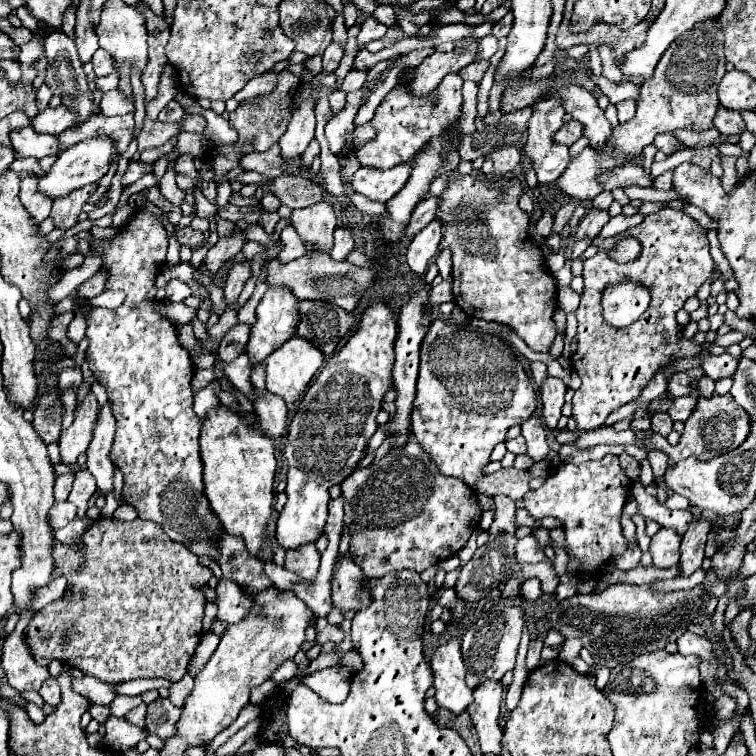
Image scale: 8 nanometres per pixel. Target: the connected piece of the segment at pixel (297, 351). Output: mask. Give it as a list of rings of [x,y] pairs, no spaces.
[[[294,336],[278,350],[274,350],[266,360],[266,386],[270,392],[282,396],[288,406],[294,406],[302,400],[312,376],[318,372],[322,362],[324,362],[324,354],[316,346],[312,346],[308,340]]]

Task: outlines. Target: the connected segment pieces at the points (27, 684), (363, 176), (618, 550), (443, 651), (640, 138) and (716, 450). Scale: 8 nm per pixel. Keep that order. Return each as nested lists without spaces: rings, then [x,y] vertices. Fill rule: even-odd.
[[[20,616],[12,634],[4,638],[2,646],[2,668],[8,676],[8,684],[22,690],[38,690],[42,680],[50,678],[46,666],[38,666],[36,658],[26,642],[26,628],[32,616]]]
[[[406,160],[390,170],[374,170],[374,168],[362,166],[352,176],[350,188],[370,200],[386,202],[396,192],[402,190],[406,180],[410,178],[410,170],[412,170],[412,160]]]
[[[606,454],[598,462],[560,464],[538,490],[530,490],[524,496],[524,508],[534,518],[554,516],[562,520],[570,556],[583,561],[581,573],[595,575],[612,556],[618,556],[628,548],[628,540],[624,538],[620,524],[628,492],[630,478],[620,468],[618,456]]]
[[[450,638],[440,644],[430,660],[434,672],[434,688],[438,706],[460,714],[472,700],[472,690],[466,686],[466,666],[460,652],[460,640]]]
[[[710,20],[710,24],[702,24],[702,28],[694,28],[694,32],[686,32],[670,44],[670,48],[662,54],[658,68],[654,70],[654,80],[640,88],[640,100],[636,108],[636,116],[614,128],[612,146],[618,148],[624,156],[638,156],[646,144],[654,142],[658,132],[672,132],[676,128],[686,130],[708,130],[714,126],[714,116],[718,110],[718,84],[724,70],[724,36],[722,30]]]
[[[714,392],[710,398],[698,396],[696,408],[686,420],[686,428],[676,446],[670,446],[662,436],[654,436],[654,444],[658,444],[658,448],[662,448],[672,460],[686,460],[686,456],[694,456],[698,460],[712,460],[716,456],[734,450],[740,442],[744,442],[748,432],[750,428],[748,428],[748,416],[744,408],[740,408],[730,394],[720,396]]]

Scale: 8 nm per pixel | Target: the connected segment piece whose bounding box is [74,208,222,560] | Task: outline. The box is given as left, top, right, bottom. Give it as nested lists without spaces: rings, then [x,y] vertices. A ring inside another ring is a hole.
[[[148,208],[134,210],[132,218],[126,226],[114,228],[114,234],[106,240],[92,236],[92,256],[102,258],[102,272],[106,272],[106,290],[122,290],[126,292],[126,300],[116,310],[90,306],[88,300],[76,296],[76,308],[86,316],[86,362],[96,376],[98,384],[104,386],[108,400],[112,404],[112,414],[116,418],[116,436],[112,442],[110,458],[124,474],[124,490],[122,502],[134,506],[138,516],[144,520],[152,520],[162,526],[162,530],[176,542],[182,542],[196,556],[212,556],[218,560],[216,550],[208,544],[212,538],[222,534],[222,526],[218,518],[210,512],[206,504],[206,496],[202,492],[202,460],[198,452],[198,438],[202,420],[192,410],[192,390],[188,378],[194,376],[194,368],[188,352],[180,346],[176,336],[176,326],[158,312],[157,301],[148,300],[150,288],[154,288],[158,270],[166,262],[168,236],[162,220],[168,218],[168,212],[162,210],[160,216],[154,216]]]

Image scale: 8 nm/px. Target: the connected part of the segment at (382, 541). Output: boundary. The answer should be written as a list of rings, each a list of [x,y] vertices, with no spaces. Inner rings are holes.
[[[414,436],[410,438],[410,444],[402,448],[402,452],[386,454],[378,464],[352,472],[342,482],[342,494],[346,498],[344,522],[352,530],[350,554],[354,556],[358,566],[364,566],[364,574],[368,578],[378,578],[386,572],[402,568],[422,572],[432,564],[456,556],[464,548],[480,520],[480,504],[478,500],[474,500],[474,492],[470,492],[470,488],[466,488],[462,480],[454,476],[442,476],[434,468],[434,462],[426,456],[426,452],[418,448]]]

